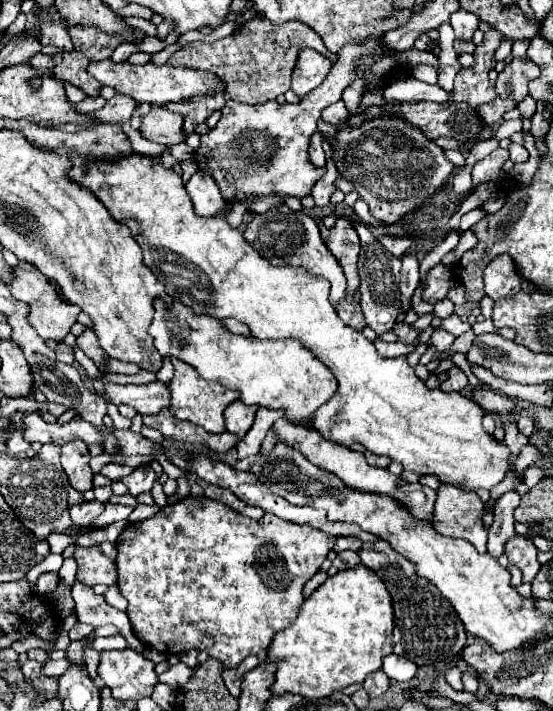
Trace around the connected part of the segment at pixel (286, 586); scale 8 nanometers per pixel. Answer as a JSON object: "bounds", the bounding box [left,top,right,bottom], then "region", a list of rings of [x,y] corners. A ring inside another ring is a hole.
{"bounds":[115,497,335,669],"region":[[[185,497],[185,499],[179,499],[173,505],[163,507],[155,517],[145,519],[145,521],[137,521],[137,523],[129,523],[125,527],[125,531],[117,539],[117,551],[119,551],[117,559],[115,559],[117,573],[119,573],[117,587],[119,587],[121,595],[129,601],[127,615],[129,615],[131,627],[133,627],[135,635],[147,647],[157,649],[161,653],[175,653],[175,655],[179,655],[183,651],[189,651],[189,649],[207,651],[211,657],[217,657],[223,663],[225,669],[229,669],[229,667],[237,667],[247,655],[257,655],[261,659],[265,657],[275,633],[279,629],[289,627],[293,623],[293,617],[297,617],[297,613],[301,611],[303,585],[321,569],[323,561],[327,559],[329,551],[333,549],[333,543],[335,543],[333,535],[325,535],[319,529],[313,529],[309,525],[297,525],[297,523],[285,521],[285,519],[269,515],[269,513],[263,519],[255,521],[255,519],[249,519],[249,517],[225,507],[219,501],[211,501],[207,497]]]}

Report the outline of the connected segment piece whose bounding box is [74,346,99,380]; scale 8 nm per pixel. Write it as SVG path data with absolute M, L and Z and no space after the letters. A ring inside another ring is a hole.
M77 346L74 347L74 356L75 360L86 370L90 379L94 380L99 378L99 371L97 370L95 363Z

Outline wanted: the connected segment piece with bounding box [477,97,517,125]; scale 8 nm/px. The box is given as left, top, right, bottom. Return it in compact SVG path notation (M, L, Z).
M497 97L497 99L493 99L491 103L485 103L485 105L481 105L481 107L477 107L477 111L479 111L479 115L481 115L481 119L483 119L483 123L485 125L493 125L493 123L499 123L503 117L503 113L505 111L511 111L511 109L515 109L517 105L513 105L513 101L505 101L505 99L501 99L501 97Z

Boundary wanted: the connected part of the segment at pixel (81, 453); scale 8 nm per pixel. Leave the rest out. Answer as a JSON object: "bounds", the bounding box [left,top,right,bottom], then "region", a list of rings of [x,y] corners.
{"bounds":[61,441,93,491],"region":[[[69,441],[69,445],[61,445],[61,465],[69,477],[69,483],[77,491],[93,489],[91,483],[91,467],[89,467],[89,451],[83,441]]]}

